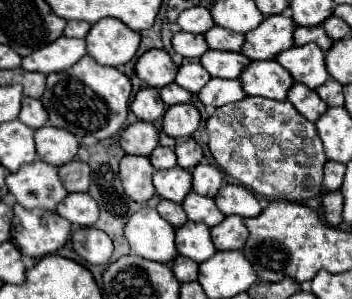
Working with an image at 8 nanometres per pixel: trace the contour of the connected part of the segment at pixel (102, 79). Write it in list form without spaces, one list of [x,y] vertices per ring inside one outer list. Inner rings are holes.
[[[83,56],[69,70],[47,76],[47,86],[41,102],[49,112],[49,122],[55,128],[63,128],[67,132],[73,132],[75,136],[91,134],[97,140],[105,140],[123,128],[129,96],[131,82],[123,72],[119,72],[117,68],[101,66],[91,56]]]

